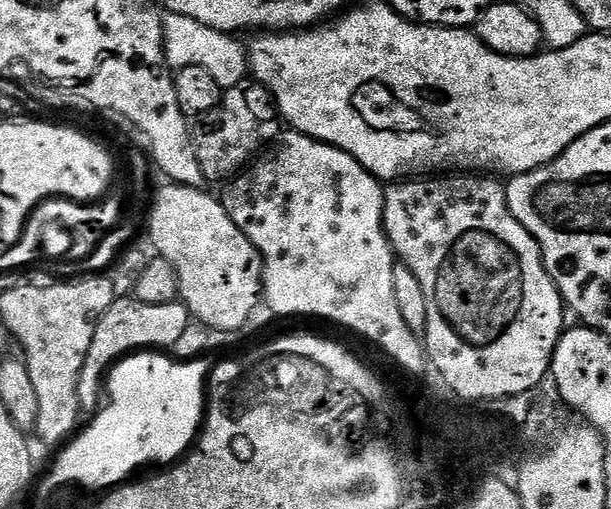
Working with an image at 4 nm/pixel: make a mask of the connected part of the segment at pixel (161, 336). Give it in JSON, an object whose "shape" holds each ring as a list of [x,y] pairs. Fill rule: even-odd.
{"shape":[[[135,297],[120,298],[105,311],[93,332],[93,344],[89,344],[89,356],[85,356],[85,368],[81,368],[79,381],[79,409],[91,416],[100,409],[101,383],[109,367],[132,352],[148,348],[171,348],[177,344],[189,323],[189,311],[182,301],[169,304],[145,304]]]}

